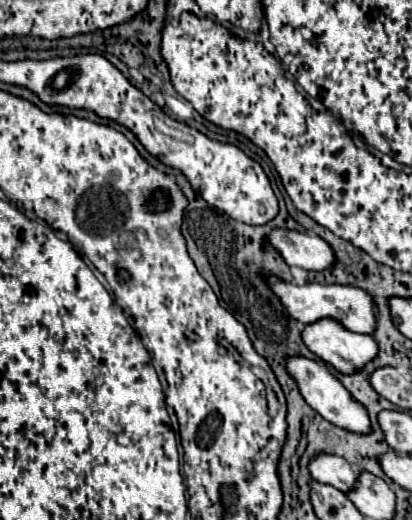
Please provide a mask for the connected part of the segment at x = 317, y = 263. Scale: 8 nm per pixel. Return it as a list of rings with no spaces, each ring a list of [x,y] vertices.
[[[273,230],[269,244],[281,252],[289,266],[299,266],[305,270],[329,270],[335,266],[333,248],[313,232],[295,230]]]

